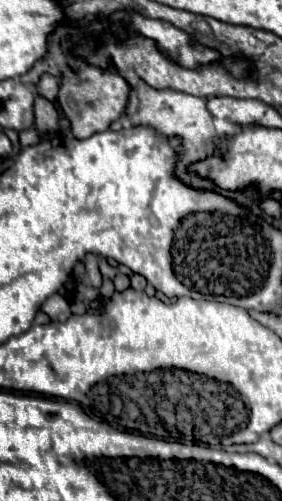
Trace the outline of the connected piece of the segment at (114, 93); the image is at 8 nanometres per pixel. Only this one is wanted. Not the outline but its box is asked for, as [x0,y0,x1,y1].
[59,62,129,138]

